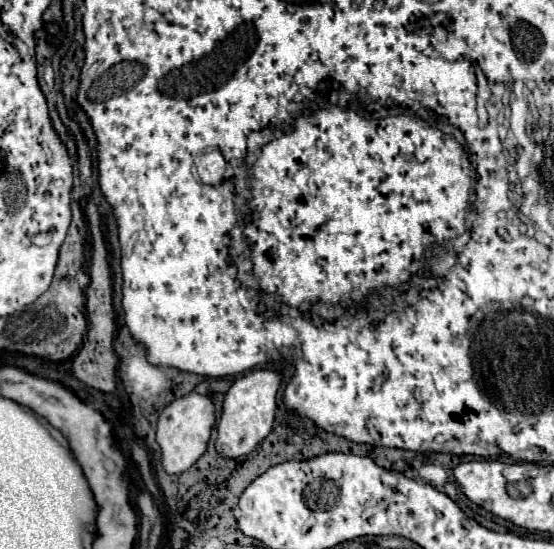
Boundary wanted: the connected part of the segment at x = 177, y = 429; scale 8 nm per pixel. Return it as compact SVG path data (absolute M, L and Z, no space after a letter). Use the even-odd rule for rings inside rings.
M197 392L183 396L175 402L171 402L157 420L157 432L155 440L161 448L161 464L167 474L181 474L189 470L197 458L205 452L207 442L211 438L211 428L215 424L215 412L213 404L207 396L201 396Z

